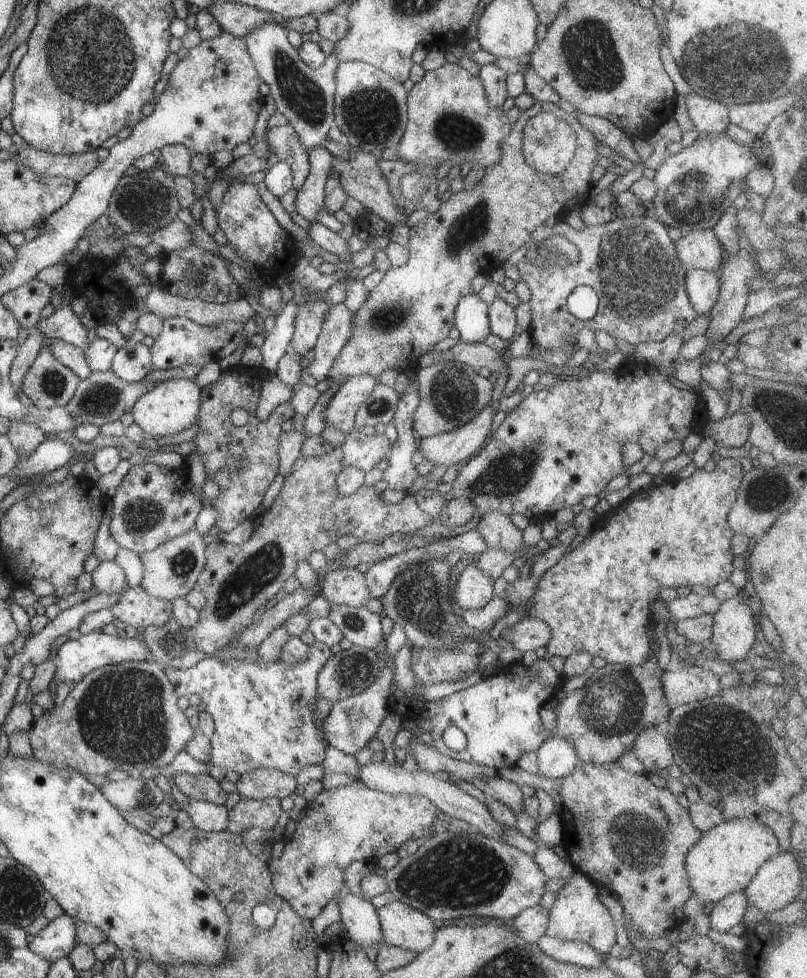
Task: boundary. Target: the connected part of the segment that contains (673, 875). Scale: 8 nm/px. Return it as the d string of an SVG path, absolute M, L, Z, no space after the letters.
M579 761L576 768L572 771L572 774L562 779L562 790L560 794L562 795L561 808L566 808L566 810L572 814L572 818L574 818L572 828L563 829L564 839L562 840L562 846L567 850L568 854L570 854L571 864L575 870L580 870L580 872L588 875L600 888L604 888L618 896L626 917L625 922L629 922L635 927L638 926L638 929L634 932L628 930L630 942L633 944L637 938L653 939L662 937L667 930L680 927L685 919L688 918L684 915L684 903L693 894L685 867L686 853L702 836L701 830L698 830L698 828L694 826L691 816L689 815L689 810L678 803L676 800L677 797L669 789L655 786L650 781L648 774L631 773L624 769L617 761L601 765Z

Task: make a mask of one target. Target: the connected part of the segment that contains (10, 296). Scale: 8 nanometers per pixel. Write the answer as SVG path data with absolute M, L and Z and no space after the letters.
M34 277L21 287L7 292L1 301L14 313L21 327L30 330L41 319L42 308L51 303L52 290L46 281Z

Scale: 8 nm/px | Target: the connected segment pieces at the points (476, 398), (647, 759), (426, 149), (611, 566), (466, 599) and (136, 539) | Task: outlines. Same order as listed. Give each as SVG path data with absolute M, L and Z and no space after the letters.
M443 361L416 369L419 405L414 411L413 428L420 437L430 437L456 430L484 410L492 398L494 387L486 377L478 375L470 365L458 361Z
M651 726L641 730L635 738L632 752L644 764L648 774L668 768L674 760L674 753L664 726Z
M446 62L446 64L442 65L438 70L426 71L422 80L418 83L414 83L412 89L407 92L407 127L400 144L395 148L398 153L398 159L417 165L428 165L436 168L440 162L452 162L453 166L455 166L458 163L462 165L465 160L467 160L472 162L473 165L476 163L482 165L485 171L490 165L495 165L500 160L502 152L501 142L504 137L507 137L512 126L506 115L506 112L504 112L502 108L492 108L488 100L485 100L485 90L479 77L471 75L470 72L461 67L460 64L457 65L455 63Z
M722 457L712 472L697 468L688 478L653 484L648 490L633 494L628 502L611 507L578 546L568 548L562 558L542 574L529 600L527 614L550 627L552 638L545 647L548 657L566 658L572 653L586 651L613 665L642 666L650 657L651 644L646 631L653 623L650 606L659 597L660 588L677 590L680 586L698 584L712 590L719 582L728 580L735 568L731 549L734 532L727 516L744 475L740 463L738 458Z
M474 564L467 565L453 586L451 598L462 610L484 608L494 597L494 581Z
M186 460L179 469L168 469L148 462L132 467L124 475L112 497L112 520L109 531L122 548L138 554L154 550L157 546L186 534L195 528L196 517L208 500L200 499L190 490Z

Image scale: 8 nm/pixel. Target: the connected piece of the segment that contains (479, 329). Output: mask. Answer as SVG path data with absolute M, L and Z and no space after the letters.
M478 294L464 295L455 308L454 326L465 343L484 343L489 329L489 304Z

